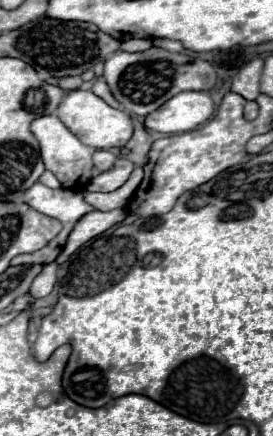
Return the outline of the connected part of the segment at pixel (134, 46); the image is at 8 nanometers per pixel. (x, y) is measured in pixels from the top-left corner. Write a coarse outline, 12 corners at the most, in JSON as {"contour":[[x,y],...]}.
{"contour":[[126,40],[120,44],[124,52],[142,52],[152,40]]}

